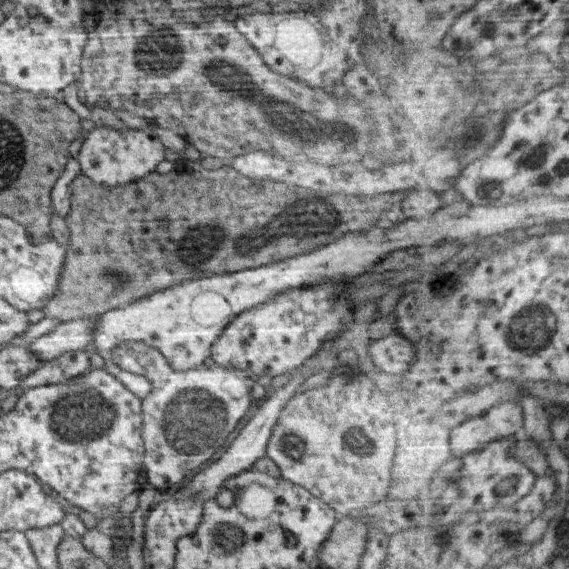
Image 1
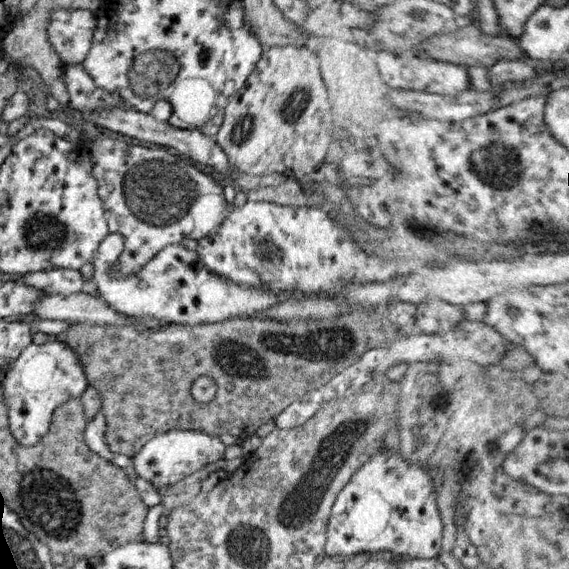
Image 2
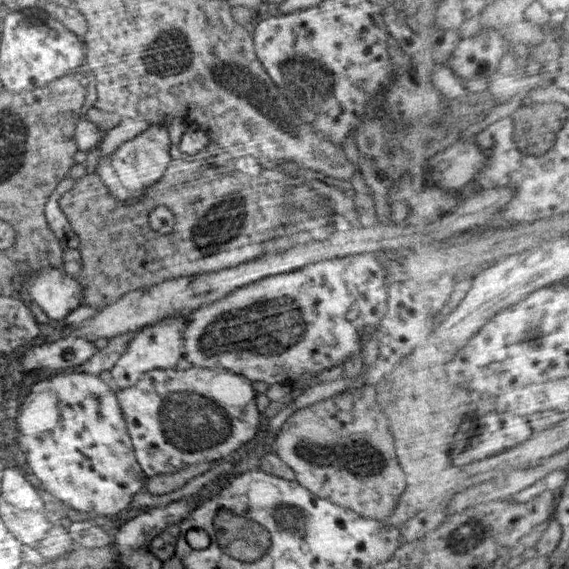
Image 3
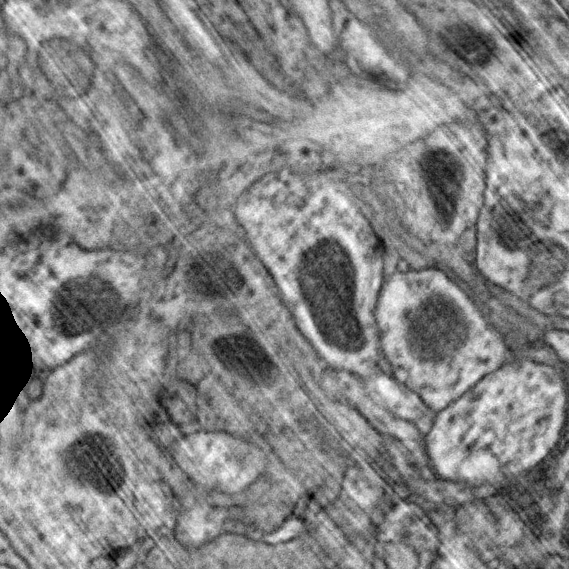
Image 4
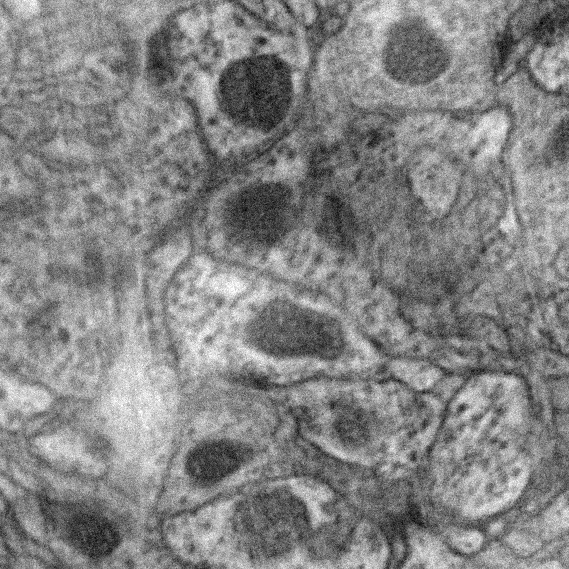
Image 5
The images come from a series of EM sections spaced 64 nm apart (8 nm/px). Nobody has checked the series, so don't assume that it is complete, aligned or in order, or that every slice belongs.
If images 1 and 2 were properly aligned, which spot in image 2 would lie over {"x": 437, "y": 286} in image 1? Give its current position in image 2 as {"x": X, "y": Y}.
{"x": 415, "y": 229}

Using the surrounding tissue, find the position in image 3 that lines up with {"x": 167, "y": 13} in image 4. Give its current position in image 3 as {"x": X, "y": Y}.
{"x": 567, "y": 238}

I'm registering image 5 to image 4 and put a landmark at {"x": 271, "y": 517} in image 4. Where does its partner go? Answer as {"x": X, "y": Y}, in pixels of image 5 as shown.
{"x": 492, "y": 205}

